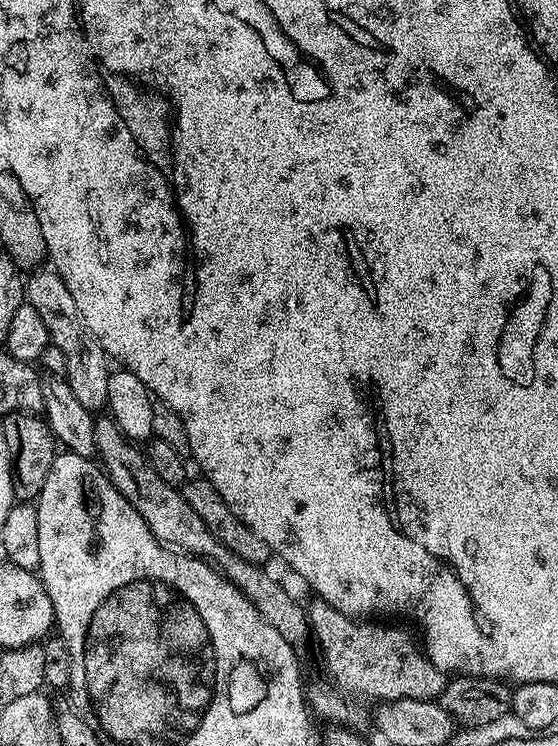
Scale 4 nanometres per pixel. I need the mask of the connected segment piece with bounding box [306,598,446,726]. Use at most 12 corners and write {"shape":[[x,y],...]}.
{"shape":[[316,598],[308,626],[332,684],[317,717],[360,726],[370,706],[436,700],[445,673],[415,635]]}

